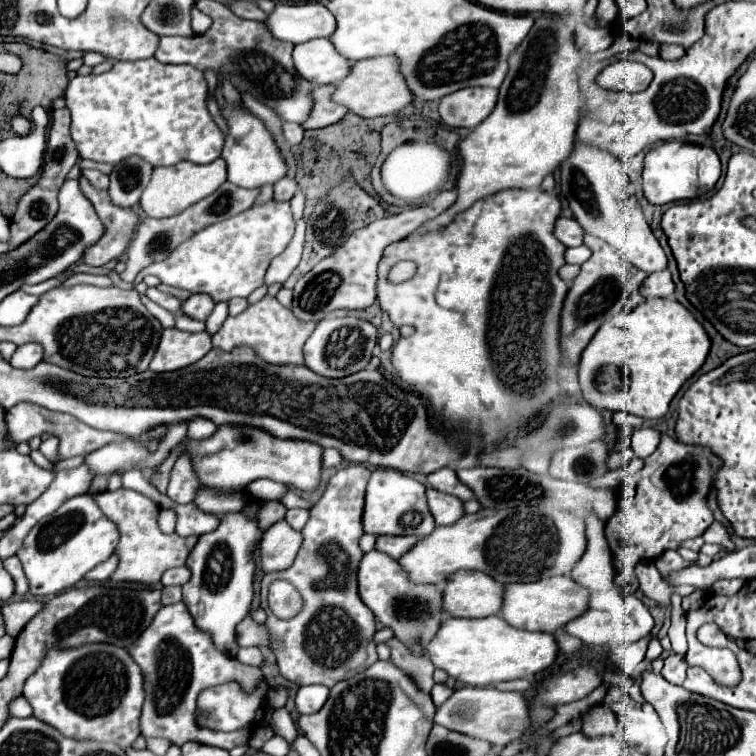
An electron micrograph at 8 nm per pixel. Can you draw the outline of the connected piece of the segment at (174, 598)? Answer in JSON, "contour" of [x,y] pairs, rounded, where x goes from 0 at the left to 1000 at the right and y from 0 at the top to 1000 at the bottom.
{"contour":[[[218,775],[216,778],[216,799],[231,799],[239,794],[239,775]]]}

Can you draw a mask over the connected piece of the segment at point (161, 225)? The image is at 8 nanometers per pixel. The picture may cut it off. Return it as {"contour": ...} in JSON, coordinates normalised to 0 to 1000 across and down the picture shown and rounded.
{"contour":[[[298,241],[290,246],[290,251],[284,251],[279,259],[263,265],[261,270],[250,272],[245,280],[234,283],[234,286],[226,286],[226,288],[189,288],[187,296],[181,299],[179,310],[176,310],[176,317],[171,323],[171,331],[168,331],[168,354],[165,360],[160,362],[160,370],[165,373],[176,373],[181,360],[202,347],[213,347],[218,341],[224,341],[224,336],[245,320],[245,315],[253,315],[255,310],[261,310],[263,304],[284,296],[284,294],[295,294],[298,288],[308,288],[311,283],[319,283],[321,278],[329,278],[340,262],[343,251],[324,251],[324,249],[316,249],[306,241]]]}

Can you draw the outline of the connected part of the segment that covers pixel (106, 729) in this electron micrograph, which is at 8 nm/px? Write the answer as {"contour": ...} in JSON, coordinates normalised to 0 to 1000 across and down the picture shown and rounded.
{"contour":[[[115,852],[94,860],[67,860],[67,870],[57,873],[57,881],[33,902],[30,921],[44,934],[44,947],[67,958],[89,976],[120,976],[134,981],[152,981],[160,989],[171,989],[184,968],[184,947],[189,934],[189,894],[187,884],[176,876],[165,857],[149,852]]]}

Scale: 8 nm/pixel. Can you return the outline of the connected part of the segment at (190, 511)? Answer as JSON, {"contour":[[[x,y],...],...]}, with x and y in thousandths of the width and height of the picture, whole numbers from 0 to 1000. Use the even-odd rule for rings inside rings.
{"contour":[[[231,667],[229,675],[234,677],[234,706],[237,709],[269,709],[290,696],[290,683],[266,677],[258,667],[237,669]]]}

